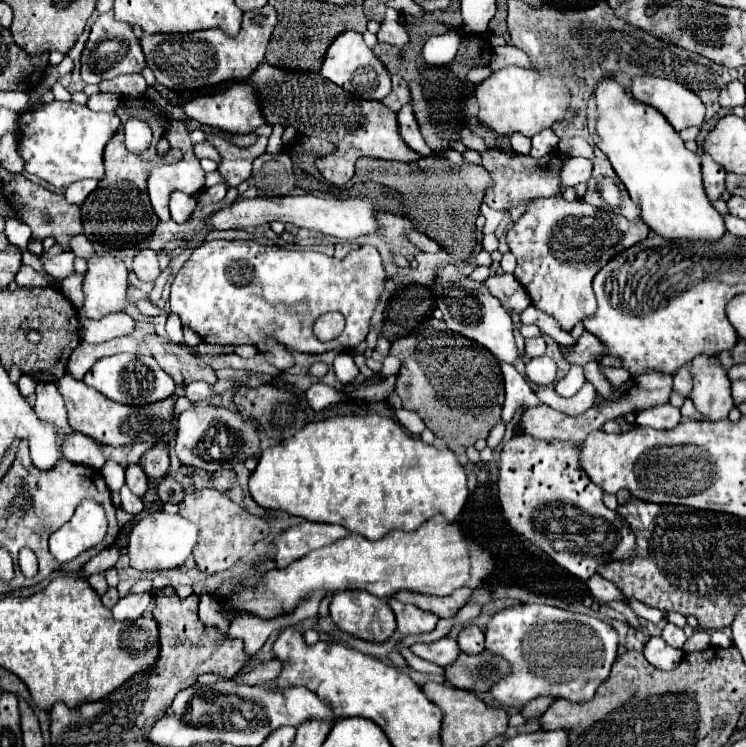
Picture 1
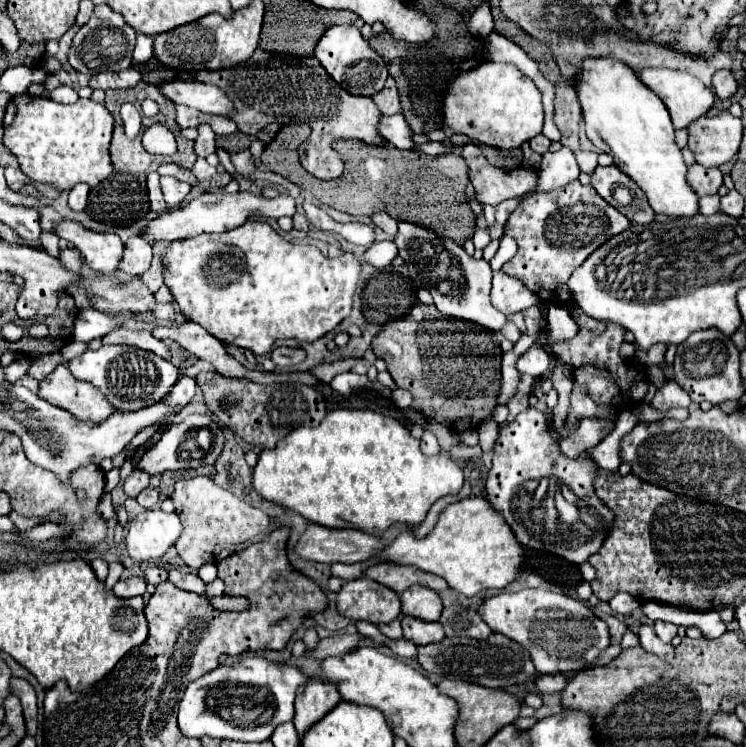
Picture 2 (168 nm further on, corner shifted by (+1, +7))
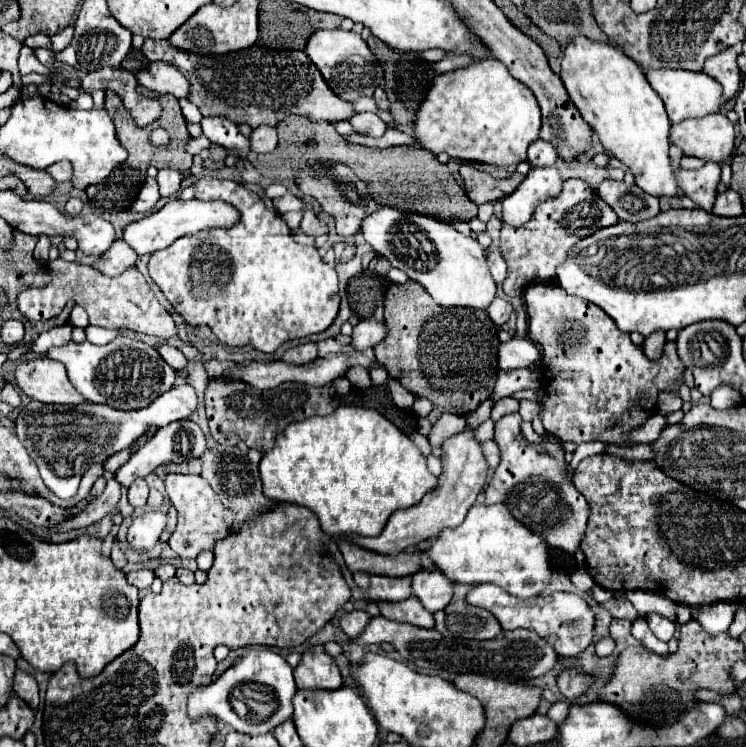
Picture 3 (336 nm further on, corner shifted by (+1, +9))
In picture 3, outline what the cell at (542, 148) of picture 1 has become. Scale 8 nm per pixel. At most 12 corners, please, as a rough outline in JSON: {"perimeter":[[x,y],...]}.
{"perimeter":[[542,139],[528,147],[530,167],[550,167],[558,161],[554,147]]}

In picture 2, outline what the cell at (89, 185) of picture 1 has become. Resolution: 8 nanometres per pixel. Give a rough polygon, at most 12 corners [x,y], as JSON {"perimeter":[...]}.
{"perimeter":[[78,183],[70,189],[68,205],[72,211],[82,211],[90,187]]}

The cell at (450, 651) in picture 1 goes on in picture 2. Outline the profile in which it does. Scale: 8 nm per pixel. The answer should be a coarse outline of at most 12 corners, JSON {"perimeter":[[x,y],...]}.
{"perimeter":[[402,619],[404,637],[414,645],[440,643],[440,623]]}

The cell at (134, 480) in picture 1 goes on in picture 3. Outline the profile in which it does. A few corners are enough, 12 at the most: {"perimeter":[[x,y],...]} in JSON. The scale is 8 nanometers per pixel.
{"perimeter":[[144,479],[134,481],[128,489],[132,507],[146,507],[148,485]]}

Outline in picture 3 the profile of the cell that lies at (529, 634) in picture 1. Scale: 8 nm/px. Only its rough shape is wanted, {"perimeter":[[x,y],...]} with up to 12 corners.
{"perimeter":[[492,583],[470,605],[502,629],[534,629],[560,657],[592,645],[594,613],[576,593],[520,599]]}

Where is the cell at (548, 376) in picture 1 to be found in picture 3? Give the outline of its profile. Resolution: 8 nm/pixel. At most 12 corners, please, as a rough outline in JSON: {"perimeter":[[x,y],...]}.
{"perimeter":[[528,337],[498,345],[498,367],[532,367],[540,361]]}

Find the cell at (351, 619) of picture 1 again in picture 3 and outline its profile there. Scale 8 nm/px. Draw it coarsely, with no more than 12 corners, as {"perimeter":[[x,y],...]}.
{"perimeter":[[370,577],[366,599],[404,601],[412,577]]}

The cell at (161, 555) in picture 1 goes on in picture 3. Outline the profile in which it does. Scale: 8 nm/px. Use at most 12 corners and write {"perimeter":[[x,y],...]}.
{"perimeter":[[166,513],[138,515],[128,545],[152,551],[166,527]]}

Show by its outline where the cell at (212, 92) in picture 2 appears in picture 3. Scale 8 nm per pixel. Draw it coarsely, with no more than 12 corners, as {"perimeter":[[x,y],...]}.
{"perimeter":[[164,61],[150,63],[136,79],[158,95],[188,93],[186,77]]}

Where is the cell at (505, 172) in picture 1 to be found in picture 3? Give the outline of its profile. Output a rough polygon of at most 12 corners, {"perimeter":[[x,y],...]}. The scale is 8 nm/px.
{"perimeter":[[462,163],[464,191],[476,205],[508,197],[524,179],[494,179]]}

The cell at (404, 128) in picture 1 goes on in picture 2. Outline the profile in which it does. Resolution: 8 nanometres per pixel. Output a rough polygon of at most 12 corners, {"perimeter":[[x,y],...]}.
{"perimeter":[[402,113],[382,117],[378,131],[398,149],[414,149]]}

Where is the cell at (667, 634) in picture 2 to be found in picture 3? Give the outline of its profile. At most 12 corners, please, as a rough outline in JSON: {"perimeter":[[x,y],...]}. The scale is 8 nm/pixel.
{"perimeter":[[650,613],[646,619],[658,639],[670,641],[676,623]]}

